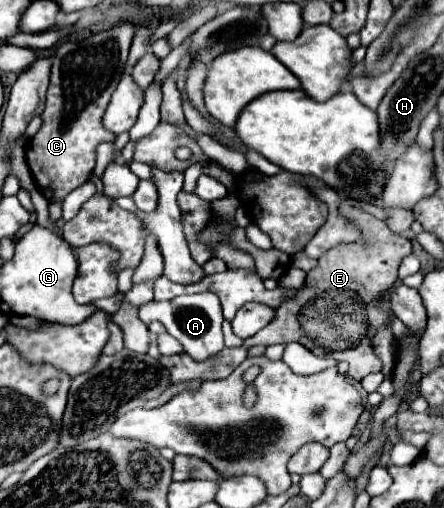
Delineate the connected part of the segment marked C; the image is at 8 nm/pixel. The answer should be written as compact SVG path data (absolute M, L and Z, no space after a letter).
M124 19L108 31L94 33L80 41L60 43L52 57L46 107L40 115L42 127L30 139L26 149L26 163L32 171L32 177L50 203L64 201L70 191L88 181L96 165L98 143L116 141L116 135L104 129L102 115L124 73L132 37L134 23Z

